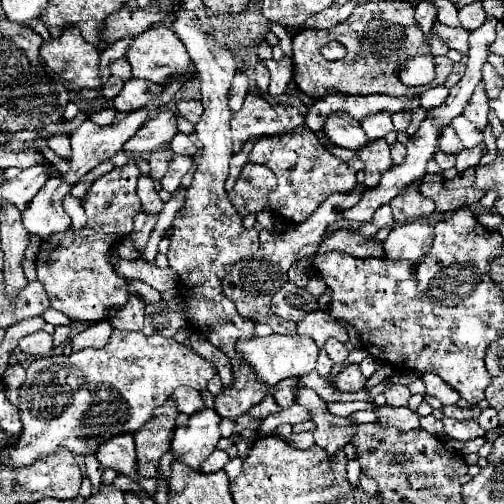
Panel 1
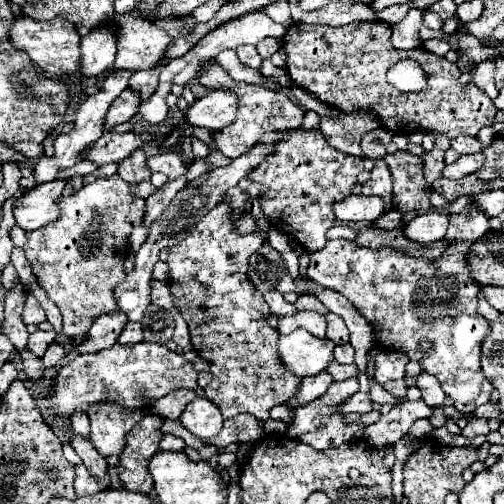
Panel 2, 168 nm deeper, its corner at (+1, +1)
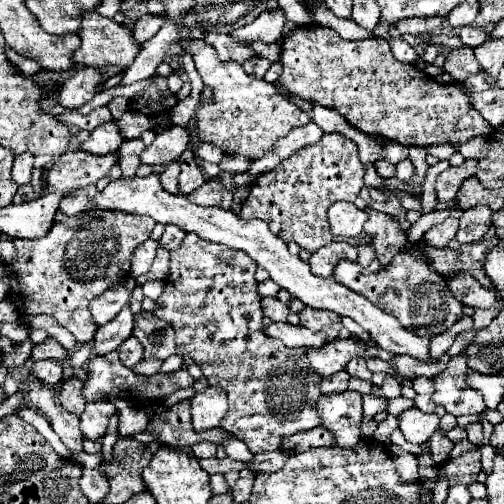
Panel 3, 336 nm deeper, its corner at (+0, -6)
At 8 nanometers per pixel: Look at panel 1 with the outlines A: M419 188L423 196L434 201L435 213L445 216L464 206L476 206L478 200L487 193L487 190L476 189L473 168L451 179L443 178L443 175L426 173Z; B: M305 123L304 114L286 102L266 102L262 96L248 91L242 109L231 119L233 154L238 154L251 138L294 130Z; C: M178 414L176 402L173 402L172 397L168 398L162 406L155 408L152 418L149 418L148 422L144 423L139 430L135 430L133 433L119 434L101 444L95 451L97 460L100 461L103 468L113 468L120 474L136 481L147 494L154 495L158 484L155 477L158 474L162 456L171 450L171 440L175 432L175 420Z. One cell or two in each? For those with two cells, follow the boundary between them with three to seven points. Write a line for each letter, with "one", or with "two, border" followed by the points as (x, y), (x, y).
A: one
B: one
C: two, border (133, 433), (135, 471), (141, 477), (154, 478)

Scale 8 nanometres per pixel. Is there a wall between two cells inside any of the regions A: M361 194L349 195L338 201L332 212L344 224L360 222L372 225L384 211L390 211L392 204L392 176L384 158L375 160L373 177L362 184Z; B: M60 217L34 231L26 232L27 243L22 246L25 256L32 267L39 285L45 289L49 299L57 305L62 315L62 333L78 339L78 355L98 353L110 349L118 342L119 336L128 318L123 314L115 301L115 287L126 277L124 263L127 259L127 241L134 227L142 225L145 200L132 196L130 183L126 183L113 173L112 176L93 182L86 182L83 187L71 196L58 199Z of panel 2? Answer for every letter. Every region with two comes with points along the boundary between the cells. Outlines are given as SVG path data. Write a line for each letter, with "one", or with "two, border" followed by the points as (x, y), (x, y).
A: two, border (361, 194), (378, 195), (385, 202), (384, 210)
B: two, border (119, 310), (101, 314), (90, 325), (85, 334), (78, 339)

